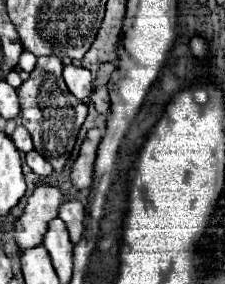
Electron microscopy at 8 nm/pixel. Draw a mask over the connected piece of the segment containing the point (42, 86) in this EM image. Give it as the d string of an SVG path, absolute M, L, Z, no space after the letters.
M55 55L39 57L35 69L31 71L31 77L17 91L21 103L23 127L31 133L35 151L43 155L57 173L65 167L69 159L69 151L73 151L77 133L87 117L87 105L69 93L61 77L61 71L63 71L63 63L59 57Z

